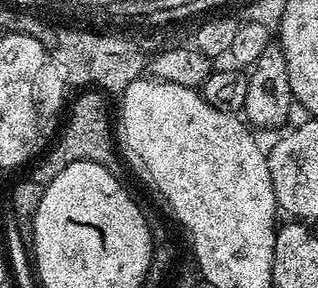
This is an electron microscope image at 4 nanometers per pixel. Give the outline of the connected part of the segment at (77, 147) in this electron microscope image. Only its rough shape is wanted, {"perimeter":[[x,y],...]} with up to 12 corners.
{"perimeter":[[79,92],[52,151],[32,173],[47,184],[74,161],[123,180],[107,96]]}

